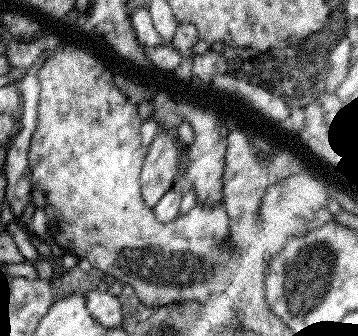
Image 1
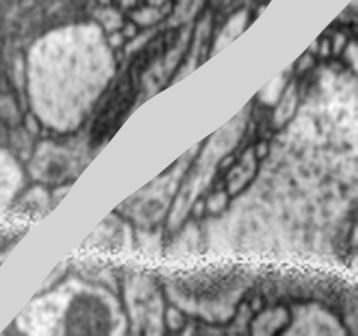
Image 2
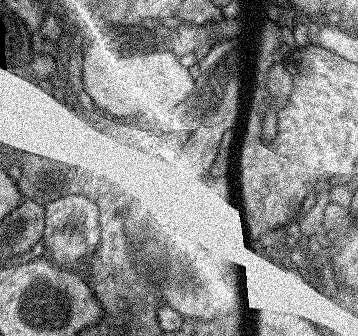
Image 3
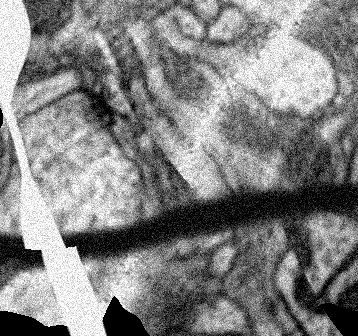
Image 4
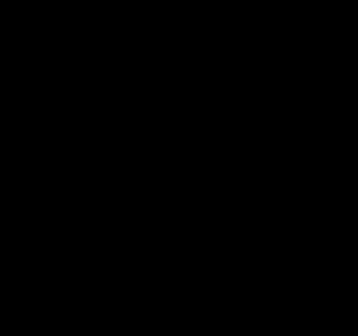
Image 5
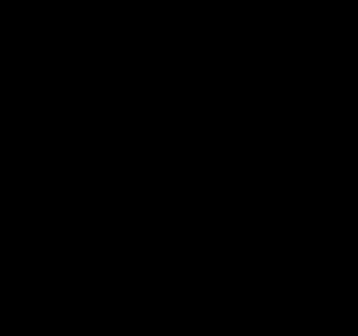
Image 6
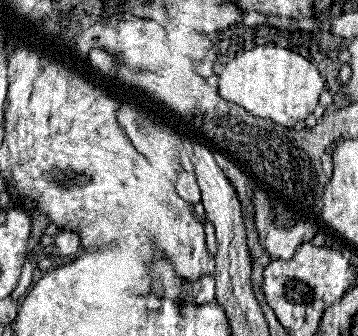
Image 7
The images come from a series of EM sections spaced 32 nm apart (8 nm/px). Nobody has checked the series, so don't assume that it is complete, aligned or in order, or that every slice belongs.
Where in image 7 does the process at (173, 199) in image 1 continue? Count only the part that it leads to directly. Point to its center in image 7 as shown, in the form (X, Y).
(189, 192)

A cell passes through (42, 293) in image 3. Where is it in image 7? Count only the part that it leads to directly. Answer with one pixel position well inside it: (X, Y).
(314, 279)

